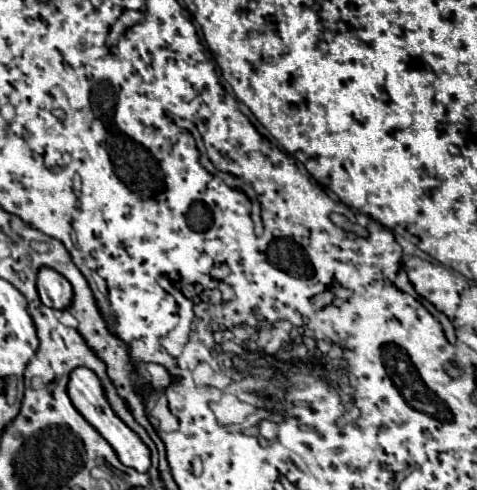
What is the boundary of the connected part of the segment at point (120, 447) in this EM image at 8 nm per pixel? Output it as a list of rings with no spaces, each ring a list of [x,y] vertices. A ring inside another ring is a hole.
[[[75,368],[71,372],[71,380],[69,380],[69,398],[73,402],[73,406],[83,414],[83,418],[113,446],[113,450],[117,452],[119,460],[125,466],[133,466],[137,472],[147,472],[151,466],[151,452],[145,446],[145,442],[113,412],[113,408],[109,406],[109,400],[105,396],[103,384],[97,378],[97,374],[89,368]]]

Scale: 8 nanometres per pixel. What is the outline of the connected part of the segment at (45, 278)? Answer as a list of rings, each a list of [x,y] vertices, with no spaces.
[[[51,268],[39,270],[37,290],[39,290],[41,302],[47,306],[47,300],[49,300],[49,306],[55,310],[63,310],[73,300],[71,284],[59,272],[55,272]]]

